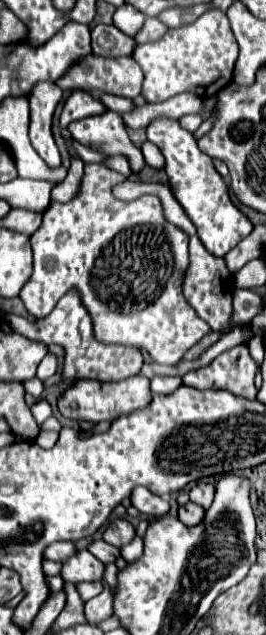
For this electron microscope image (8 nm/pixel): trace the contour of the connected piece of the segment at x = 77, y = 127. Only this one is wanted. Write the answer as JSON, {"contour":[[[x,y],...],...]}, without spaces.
{"contour":[[[107,110],[99,116],[89,116],[89,118],[71,122],[67,126],[67,130],[71,132],[71,136],[75,140],[89,144],[89,146],[95,146],[109,156],[125,154],[131,162],[133,172],[139,172],[145,164],[141,150],[135,148],[133,142],[129,140],[123,118],[117,112]]]}

